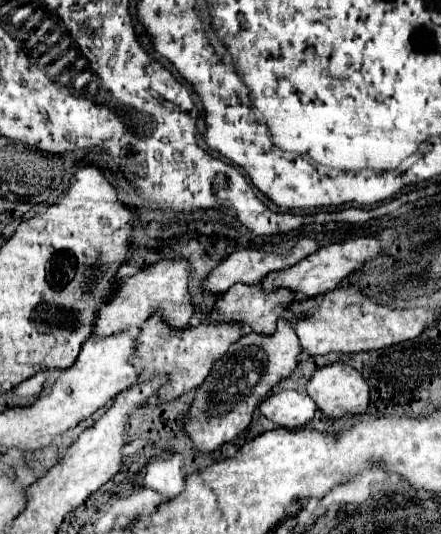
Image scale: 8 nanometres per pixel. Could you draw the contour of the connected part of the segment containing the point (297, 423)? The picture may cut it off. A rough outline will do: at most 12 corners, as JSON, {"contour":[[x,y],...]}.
{"contour":[[286,389],[262,401],[260,413],[300,429],[316,413],[306,391]]}

